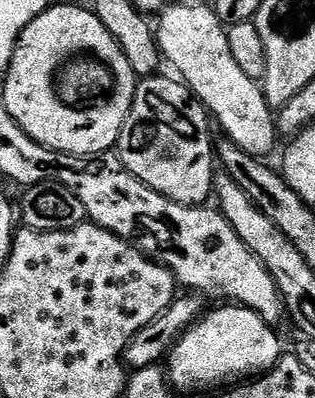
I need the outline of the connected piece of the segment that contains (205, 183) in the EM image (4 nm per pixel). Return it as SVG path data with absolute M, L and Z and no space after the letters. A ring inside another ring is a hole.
M153 76L137 81L136 95L132 101L130 112L126 116L126 124L120 133L118 153L122 164L142 184L154 188L162 196L174 200L183 206L202 206L214 194L214 183L218 177L217 171L212 171L214 166L214 142L212 134L208 131L210 115L199 98L188 89L183 81L175 77Z

